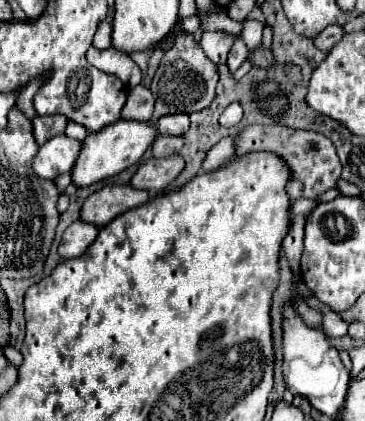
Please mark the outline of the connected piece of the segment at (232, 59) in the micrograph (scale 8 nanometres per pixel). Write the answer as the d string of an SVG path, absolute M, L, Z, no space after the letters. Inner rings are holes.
M235 41L235 43L233 43L233 47L231 47L231 51L229 51L227 67L229 67L229 69L233 69L233 71L237 71L237 69L241 67L241 63L247 59L247 55L249 55L249 51L247 51L245 43Z

